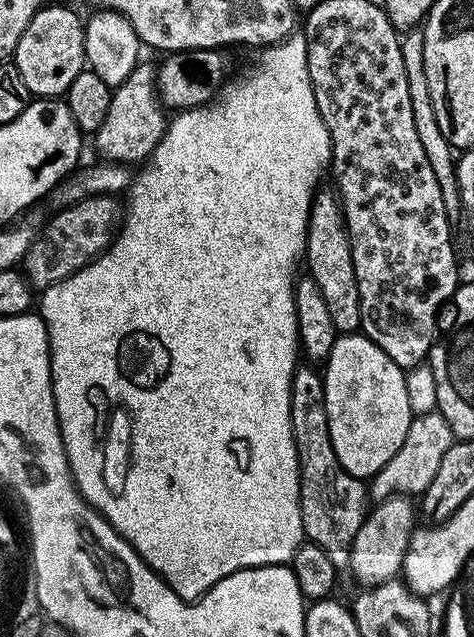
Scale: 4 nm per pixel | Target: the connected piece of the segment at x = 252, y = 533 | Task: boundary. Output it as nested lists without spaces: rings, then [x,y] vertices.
[[[293,36],[279,46],[271,47],[273,66],[260,66],[253,74],[248,74],[237,86],[225,85],[218,97],[206,106],[196,106],[193,110],[186,110],[175,115],[176,119],[167,123],[160,143],[152,151],[152,157],[147,159],[144,171],[135,175],[135,181],[127,191],[129,214],[122,218],[122,225],[115,235],[114,241],[99,258],[92,259],[87,266],[74,272],[66,280],[53,286],[47,286],[38,298],[38,313],[43,318],[48,329],[48,352],[52,355],[52,395],[56,401],[56,415],[60,421],[60,435],[68,453],[68,463],[72,469],[72,476],[76,479],[76,486],[84,501],[95,508],[99,514],[108,521],[118,533],[136,549],[138,556],[150,569],[156,571],[168,587],[179,598],[185,600],[199,600],[211,586],[218,584],[226,576],[239,570],[249,570],[252,566],[278,566],[291,563],[296,557],[297,550],[305,541],[300,515],[300,465],[296,455],[296,445],[290,424],[290,388],[292,375],[298,369],[298,335],[296,333],[296,292],[294,283],[297,281],[296,261],[301,261],[302,255],[308,249],[308,216],[312,213],[314,195],[317,193],[316,185],[320,182],[320,173],[325,173],[326,167],[332,160],[332,141],[328,135],[326,124],[318,112],[314,100],[312,82],[308,79],[308,42],[303,36]]]

